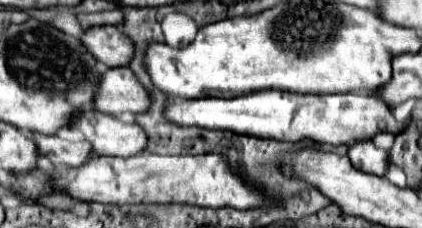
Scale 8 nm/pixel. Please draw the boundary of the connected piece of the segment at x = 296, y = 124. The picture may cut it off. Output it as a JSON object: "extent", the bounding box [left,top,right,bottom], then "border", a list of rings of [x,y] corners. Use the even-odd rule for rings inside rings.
{"extent":[165,91,405,145],"border":[[[257,91],[233,99],[201,99],[201,101],[175,101],[165,111],[169,121],[179,125],[195,125],[203,129],[233,131],[237,135],[253,135],[277,141],[315,139],[331,145],[353,145],[355,141],[373,139],[377,133],[401,133],[405,123],[397,123],[389,105],[373,95],[337,93],[337,95],[299,95],[285,91]]]}

